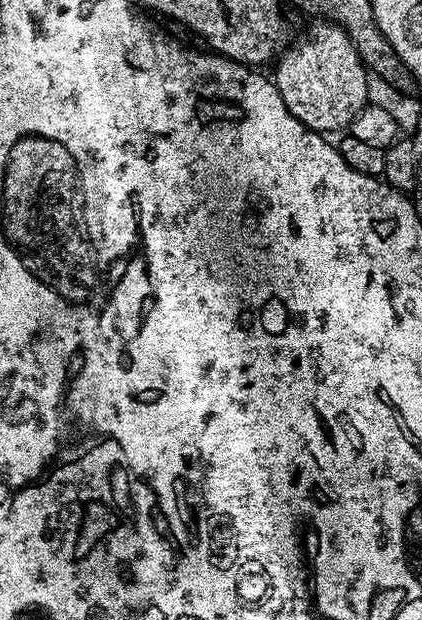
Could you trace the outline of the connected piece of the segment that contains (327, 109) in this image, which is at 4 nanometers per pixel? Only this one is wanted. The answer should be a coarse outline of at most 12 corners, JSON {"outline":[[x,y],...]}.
{"outline":[[338,24],[311,25],[271,79],[312,132],[348,129],[371,76]]}

